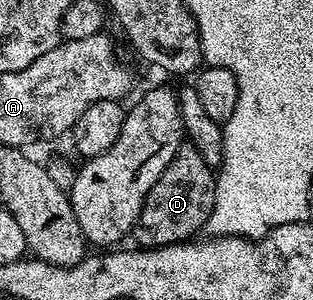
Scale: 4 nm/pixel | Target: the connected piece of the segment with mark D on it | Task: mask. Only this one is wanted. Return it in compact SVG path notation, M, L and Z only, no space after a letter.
M183 142L172 157L171 164L163 170L162 176L155 182L155 187L148 193L144 208L141 209L131 231L132 238L144 249L157 249L192 239L197 230L199 232L204 229L214 210L216 187L213 168L203 160L194 145Z

